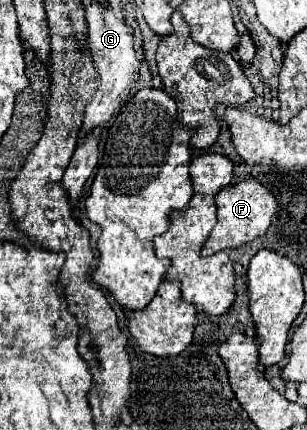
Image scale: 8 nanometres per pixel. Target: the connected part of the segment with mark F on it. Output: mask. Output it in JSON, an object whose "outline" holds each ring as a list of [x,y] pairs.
{"outline":[[[244,181],[244,183],[224,187],[216,195],[216,209],[218,209],[216,211],[218,221],[202,247],[202,255],[214,255],[222,249],[234,249],[234,247],[240,247],[252,239],[264,235],[270,227],[272,215],[276,213],[276,199],[262,183]]]}

